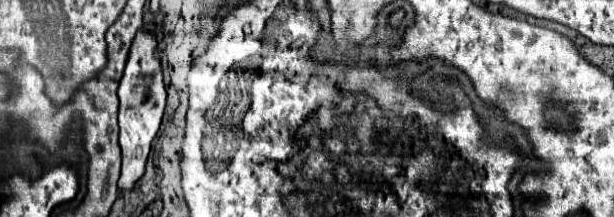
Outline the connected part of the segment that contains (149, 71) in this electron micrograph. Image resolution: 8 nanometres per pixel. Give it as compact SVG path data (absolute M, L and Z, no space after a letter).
M140 28L132 40L124 76L119 82L118 142L121 148L122 165L118 192L132 190L136 186L136 182L142 178L142 174L146 170L146 160L150 154L152 140L162 124L164 106L166 106L166 88L164 88L162 62L160 62L160 58L156 58L156 46L158 46L156 34L152 30Z

